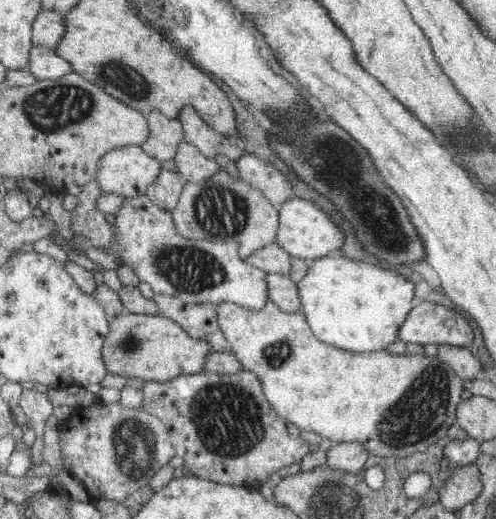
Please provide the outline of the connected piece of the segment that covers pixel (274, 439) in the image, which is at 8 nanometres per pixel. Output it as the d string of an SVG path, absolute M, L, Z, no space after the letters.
M242 370L236 374L205 371L193 375L182 374L165 382L146 381L140 391L143 393L141 408L163 421L175 454L183 457L184 466L200 478L232 486L259 487L271 477L271 473L285 475L299 471L298 461L315 443L311 433L303 433L303 429L279 417L265 399L261 380L251 371Z

